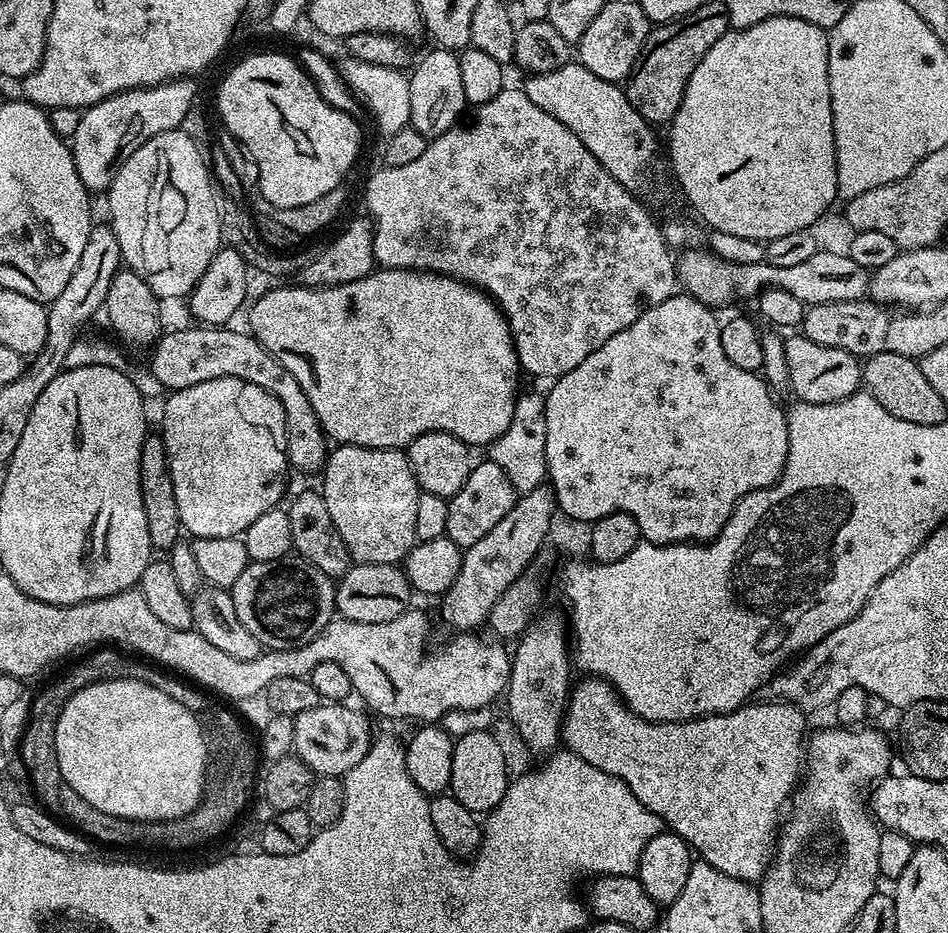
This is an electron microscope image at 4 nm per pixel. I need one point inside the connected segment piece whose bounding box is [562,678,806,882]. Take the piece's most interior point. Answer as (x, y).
(719, 782)

